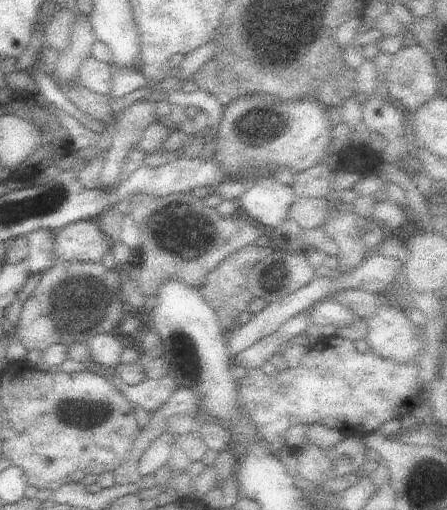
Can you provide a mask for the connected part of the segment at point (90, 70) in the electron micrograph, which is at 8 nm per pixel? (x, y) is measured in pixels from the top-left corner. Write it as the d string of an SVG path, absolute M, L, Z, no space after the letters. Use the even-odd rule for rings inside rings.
M93 55L84 61L78 73L79 83L82 83L93 93L109 96L113 89L113 70L111 64L95 59Z

